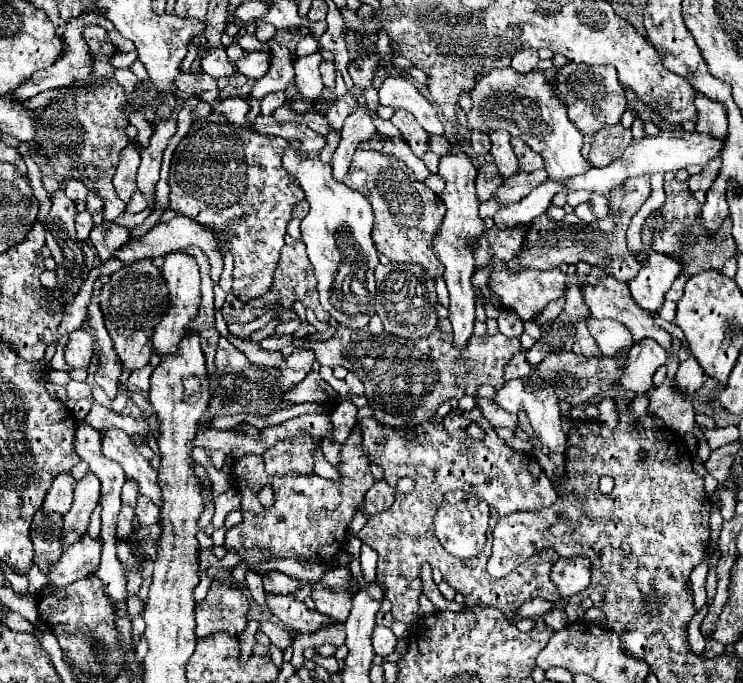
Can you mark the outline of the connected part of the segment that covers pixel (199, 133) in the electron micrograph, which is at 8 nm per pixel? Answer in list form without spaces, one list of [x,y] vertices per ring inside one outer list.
[[[209,113],[207,117],[191,123],[189,133],[181,139],[173,155],[171,177],[169,177],[171,209],[179,215],[185,215],[197,221],[207,229],[213,229],[213,233],[217,233],[215,235],[217,251],[221,253],[231,251],[235,261],[233,293],[235,293],[235,281],[237,281],[237,297],[243,303],[253,301],[269,291],[293,205],[303,199],[303,189],[297,187],[297,181],[283,169],[281,159],[285,149],[287,149],[285,139],[259,135],[255,131],[229,123],[219,113]]]

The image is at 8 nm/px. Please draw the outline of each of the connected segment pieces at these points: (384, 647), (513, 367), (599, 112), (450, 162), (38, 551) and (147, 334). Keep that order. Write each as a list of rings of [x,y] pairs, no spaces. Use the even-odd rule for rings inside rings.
[[[375,627],[375,631],[373,631],[375,655],[387,657],[389,653],[395,651],[395,645],[397,645],[397,637],[393,635],[393,631],[389,627]]]
[[[517,353],[517,355],[513,355],[511,361],[505,365],[503,379],[505,379],[505,381],[509,381],[509,379],[521,379],[521,377],[525,377],[529,371],[531,371],[531,365],[529,365],[525,353]]]
[[[569,63],[563,69],[559,69],[559,77],[555,79],[557,93],[561,93],[561,101],[569,107],[569,119],[577,123],[577,129],[583,135],[595,133],[597,129],[603,129],[605,125],[619,123],[621,113],[627,107],[625,91],[621,83],[617,81],[617,73],[613,67],[591,67],[591,65],[577,65]]]
[[[461,139],[451,141],[449,155],[441,157],[437,175],[441,175],[445,181],[445,191],[443,191],[441,199],[447,207],[447,213],[445,213],[441,227],[435,233],[433,253],[445,265],[443,281],[449,289],[449,299],[451,299],[449,321],[453,325],[453,341],[455,341],[457,349],[465,349],[469,337],[473,335],[473,321],[475,321],[475,291],[473,291],[473,285],[469,281],[473,271],[475,271],[475,265],[473,265],[473,253],[465,245],[465,241],[473,239],[477,233],[481,233],[481,229],[485,229],[485,223],[479,217],[479,199],[477,199],[477,191],[475,191],[477,167],[471,163],[469,155],[463,153]]]
[[[37,511],[31,523],[31,541],[33,541],[33,561],[39,565],[39,569],[45,573],[45,565],[49,561],[57,561],[61,555],[61,527],[63,527],[63,515],[61,513],[43,513]]]
[[[143,259],[113,273],[111,281],[103,287],[99,301],[109,301],[109,309],[105,311],[105,327],[113,339],[113,351],[117,353],[121,365],[127,371],[145,367],[151,357],[151,337],[155,325],[161,321],[161,315],[169,301],[165,279],[161,277],[159,267],[155,267],[153,261]]]

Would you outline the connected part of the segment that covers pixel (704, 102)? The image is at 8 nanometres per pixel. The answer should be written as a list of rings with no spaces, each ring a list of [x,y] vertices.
[[[697,93],[697,97],[695,97],[695,105],[697,105],[697,111],[699,111],[697,131],[713,135],[713,137],[723,141],[727,137],[725,107],[717,105],[717,101],[709,101],[707,97],[701,97],[701,93]]]

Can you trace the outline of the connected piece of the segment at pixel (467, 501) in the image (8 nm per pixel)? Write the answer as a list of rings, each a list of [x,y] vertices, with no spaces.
[[[451,491],[443,497],[437,513],[435,513],[435,537],[443,545],[443,549],[459,559],[475,557],[487,539],[487,521],[489,521],[489,505],[485,499],[475,497],[465,491]]]

